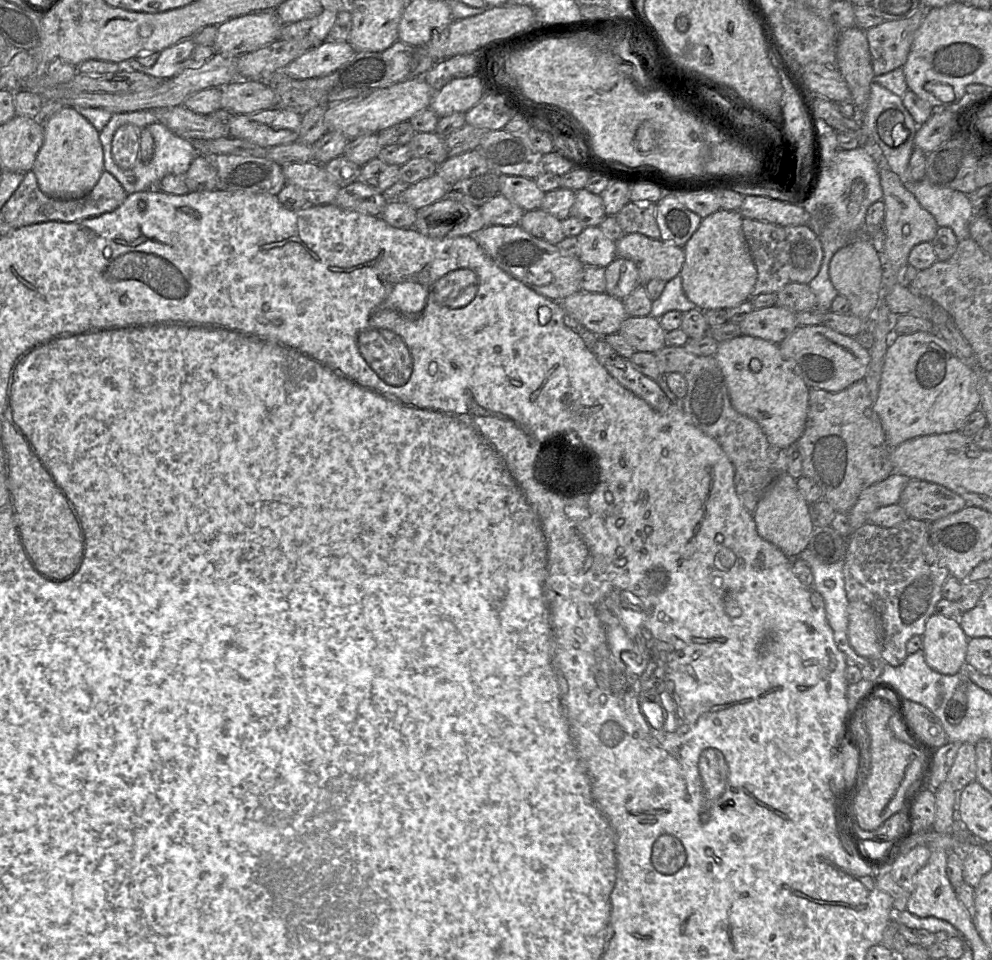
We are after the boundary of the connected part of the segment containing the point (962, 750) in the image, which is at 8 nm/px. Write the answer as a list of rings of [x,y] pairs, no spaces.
[[[965,742],[960,745],[946,780],[956,792],[960,792],[976,780],[976,770],[975,744]]]

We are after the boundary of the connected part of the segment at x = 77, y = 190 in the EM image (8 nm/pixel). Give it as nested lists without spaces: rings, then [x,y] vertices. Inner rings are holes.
[[[64,106],[48,121],[44,142],[33,166],[39,188],[57,199],[78,199],[88,194],[104,171],[103,148],[96,128],[72,106]]]

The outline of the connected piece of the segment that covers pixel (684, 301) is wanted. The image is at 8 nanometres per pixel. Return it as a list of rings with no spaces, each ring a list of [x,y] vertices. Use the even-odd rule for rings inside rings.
[[[677,275],[666,282],[661,296],[652,302],[650,316],[660,319],[669,311],[677,310],[685,314],[695,308],[696,305],[687,298],[683,291],[681,276]]]

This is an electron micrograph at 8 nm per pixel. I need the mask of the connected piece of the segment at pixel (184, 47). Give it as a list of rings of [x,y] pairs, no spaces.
[[[186,39],[162,50],[151,67],[141,65],[136,59],[129,61],[125,67],[153,77],[169,79],[186,69],[201,66],[214,54],[213,46],[197,44],[192,39]]]

